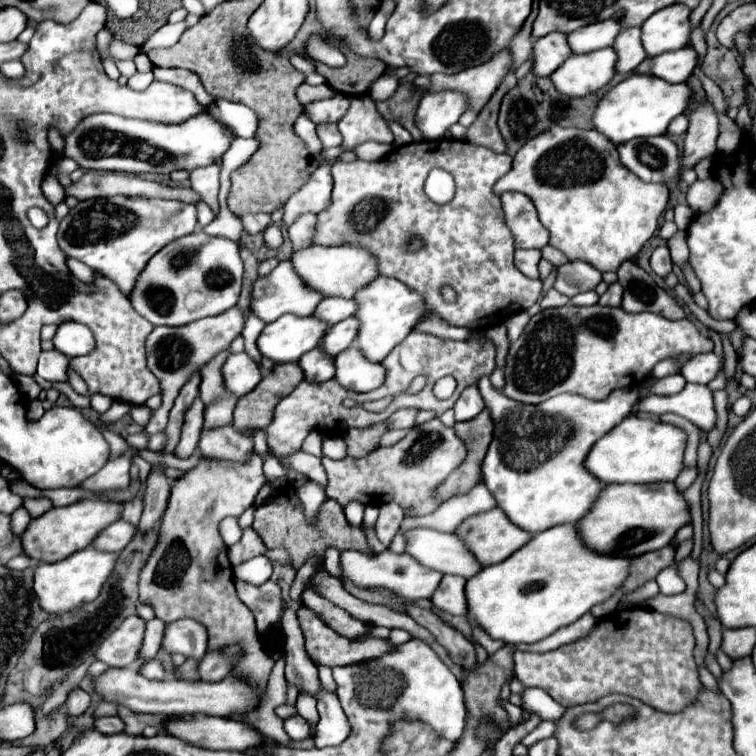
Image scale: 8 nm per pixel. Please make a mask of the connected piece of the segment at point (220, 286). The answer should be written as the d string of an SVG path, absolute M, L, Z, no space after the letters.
M193 232L161 248L139 274L129 294L133 308L153 326L183 326L199 318L217 316L237 304L243 280L239 246L221 236Z

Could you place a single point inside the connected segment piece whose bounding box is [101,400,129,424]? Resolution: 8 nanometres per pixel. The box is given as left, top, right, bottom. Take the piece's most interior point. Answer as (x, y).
(118, 408)

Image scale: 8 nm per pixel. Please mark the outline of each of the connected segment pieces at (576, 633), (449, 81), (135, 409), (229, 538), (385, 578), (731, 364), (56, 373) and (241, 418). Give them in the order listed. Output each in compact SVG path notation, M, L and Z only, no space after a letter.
M587 612L579 620L575 620L573 624L567 624L567 626L555 630L551 636L539 640L535 644L517 644L515 648L521 650L521 652L539 652L539 654L543 654L543 652L555 650L555 648L559 648L563 644L569 644L573 640L579 640L581 636L585 636L593 628L595 622L597 622L597 618Z
M505 48L503 52L499 52L499 56L493 56L487 64L479 64L479 68L467 68L467 72L459 72L455 76L433 74L431 92L453 88L467 94L471 108L459 118L459 124L469 126L477 118L479 110L487 104L495 88L499 88L507 72L511 72L511 54Z
M130 405L129 414L133 421L142 427L145 427L150 420L152 410L149 409L146 405Z
M225 518L219 528L221 528L223 542L227 546L233 546L233 544L237 544L241 540L241 528L239 528L239 524L237 524L235 518Z
M389 548L379 554L365 554L359 550L343 550L341 552L341 570L343 570L341 582L349 580L357 588L363 588L363 590L383 588L383 590L389 590L391 594L395 594L407 602L415 602L419 598L429 598L443 578L441 572L421 566L409 554L397 554Z
M721 334L722 344L723 344L723 351L724 351L724 369L727 380L731 379L736 373L736 366L737 366L737 354L729 340L727 334Z
M57 350L41 352L37 374L49 382L65 382L67 380L69 358Z
M277 364L273 372L269 372L253 392L237 400L233 412L235 428L247 434L259 428L265 430L267 424L271 424L275 404L283 396L287 396L301 380L303 372L297 364Z

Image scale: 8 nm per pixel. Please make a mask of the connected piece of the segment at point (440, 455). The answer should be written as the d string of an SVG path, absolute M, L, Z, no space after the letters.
M433 418L425 424L415 426L397 444L377 448L365 458L323 458L323 466L329 478L325 494L327 498L337 500L341 506L351 500L359 500L363 504L373 506L394 501L413 516L425 516L439 508L435 490L455 468L459 468L465 456L467 448L463 448L463 440L455 436L455 430L447 428L439 418Z

